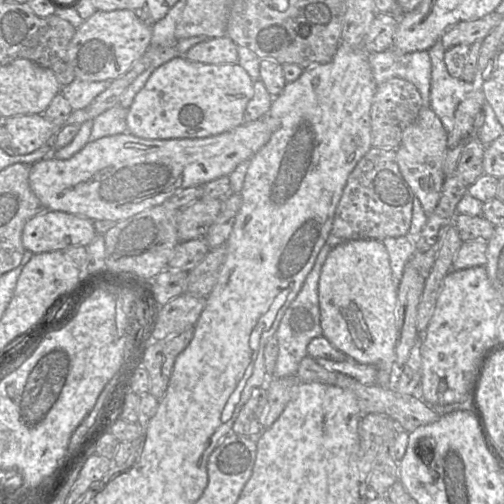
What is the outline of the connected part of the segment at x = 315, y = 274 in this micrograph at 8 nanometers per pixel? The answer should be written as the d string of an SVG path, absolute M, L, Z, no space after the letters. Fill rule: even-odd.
M326 242L321 248L315 260L312 270L307 275L300 291L284 312L275 336L278 341L278 356L271 378L295 376L301 360L308 356L307 346L309 342L322 335L320 324L320 308L318 299L318 283L321 269L332 246Z

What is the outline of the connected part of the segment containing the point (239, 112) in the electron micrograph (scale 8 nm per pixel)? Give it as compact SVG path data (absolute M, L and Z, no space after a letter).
M177 56L157 68L137 93L126 116L127 132L147 140L205 138L244 123L244 112L254 95L253 80L238 63L209 64Z

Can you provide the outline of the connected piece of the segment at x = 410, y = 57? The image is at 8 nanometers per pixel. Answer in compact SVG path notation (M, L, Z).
M391 48L369 53L368 60L377 85L391 78L402 78L416 86L425 107L430 107L432 65L427 50L401 52Z

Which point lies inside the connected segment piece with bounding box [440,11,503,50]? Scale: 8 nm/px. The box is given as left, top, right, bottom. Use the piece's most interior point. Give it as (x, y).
(467, 32)

